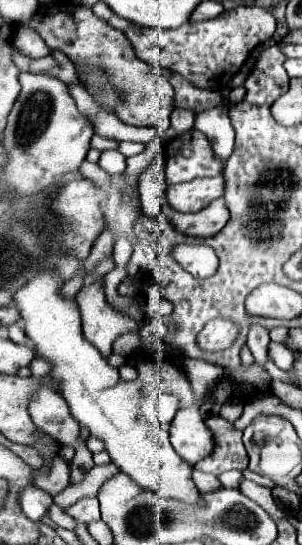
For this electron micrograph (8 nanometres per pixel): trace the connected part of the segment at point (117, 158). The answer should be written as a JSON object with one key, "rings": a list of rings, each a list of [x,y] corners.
{"rings":[[[107,150],[107,152],[101,154],[97,164],[107,174],[121,174],[125,170],[125,156],[121,152],[117,152],[117,150]]]}

